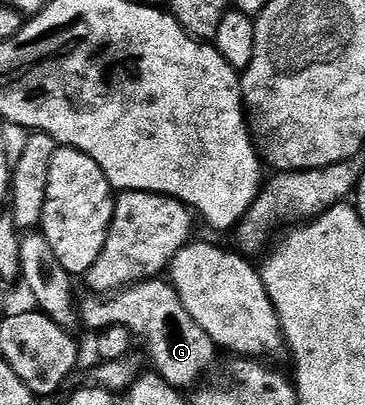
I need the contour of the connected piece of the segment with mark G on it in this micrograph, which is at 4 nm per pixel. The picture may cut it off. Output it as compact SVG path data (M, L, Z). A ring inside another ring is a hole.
M158 277L156 279L144 279L142 283L132 283L129 287L124 287L122 291L114 291L107 295L99 295L96 293L86 294L86 299L83 298L79 303L79 319L82 324L86 323L87 326L90 327L93 333L102 331L103 329L107 329L108 327L122 327L123 329L127 329L130 333L133 334L134 340L139 341L140 346L141 343L145 346L145 351L149 354L149 363L152 370L159 377L163 377L163 381L167 381L172 385L172 387L176 387L178 389L186 389L185 387L190 387L190 389L196 388L198 384L202 382L201 379L205 374L208 373L209 370L213 367L213 362L217 359L217 354L219 354L219 348L215 341L211 341L211 337L207 337L207 333L203 333L202 327L199 325L199 321L195 321L195 317L191 317L191 313L187 313L187 309L183 305L183 301L179 297L179 293L173 288L173 284L166 281L164 278Z

